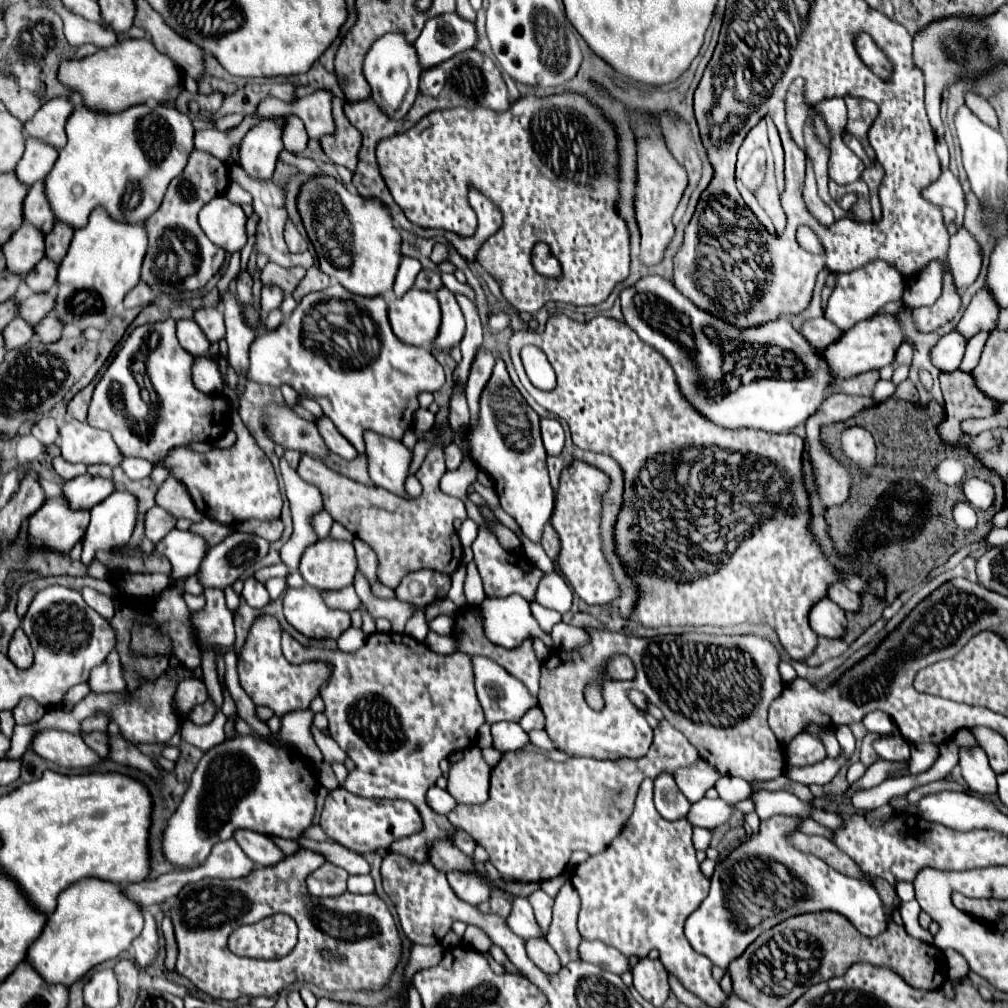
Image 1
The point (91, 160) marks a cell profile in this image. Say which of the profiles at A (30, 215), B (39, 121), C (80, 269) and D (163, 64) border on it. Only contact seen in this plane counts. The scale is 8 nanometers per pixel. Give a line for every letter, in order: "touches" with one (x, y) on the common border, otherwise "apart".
A: touches (47, 203)
B: touches (65, 131)
C: touches (109, 216)
D: touches (123, 109)

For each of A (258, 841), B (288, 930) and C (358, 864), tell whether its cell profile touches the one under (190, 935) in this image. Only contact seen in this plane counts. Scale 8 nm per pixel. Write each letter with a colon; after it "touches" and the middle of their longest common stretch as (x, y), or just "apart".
A: touches (272, 864)
B: touches (258, 921)
C: touches (316, 851)

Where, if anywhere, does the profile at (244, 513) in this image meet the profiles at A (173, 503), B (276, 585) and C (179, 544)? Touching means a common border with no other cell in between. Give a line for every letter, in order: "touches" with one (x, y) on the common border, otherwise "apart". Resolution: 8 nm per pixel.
A: touches (189, 494)
B: apart
C: apart

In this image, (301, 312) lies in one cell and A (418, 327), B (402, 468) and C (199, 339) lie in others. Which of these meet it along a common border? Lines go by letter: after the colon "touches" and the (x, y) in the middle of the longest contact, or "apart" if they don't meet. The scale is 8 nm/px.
A: touches (402, 340)
B: touches (378, 433)
C: apart

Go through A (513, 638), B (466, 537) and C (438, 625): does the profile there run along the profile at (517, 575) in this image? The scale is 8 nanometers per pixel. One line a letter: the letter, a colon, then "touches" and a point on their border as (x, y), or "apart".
A: touches (510, 594)
B: touches (476, 536)
C: apart

